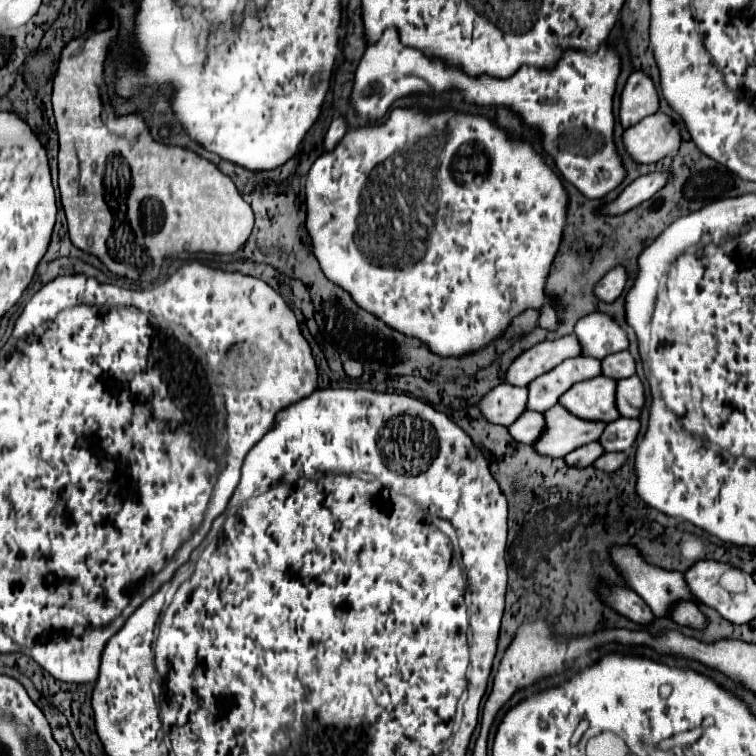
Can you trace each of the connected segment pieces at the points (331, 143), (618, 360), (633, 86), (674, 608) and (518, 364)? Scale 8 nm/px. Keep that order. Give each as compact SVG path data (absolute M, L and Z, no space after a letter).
M336 118L336 120L330 124L328 132L326 132L324 150L332 150L332 148L344 138L344 134L346 134L346 122L344 122L344 118Z
M616 352L610 354L602 360L602 376L612 378L612 380L622 380L628 378L636 372L636 364L634 358L630 356L630 352Z
M632 72L620 94L620 124L630 128L658 110L658 92L644 72Z
M678 600L670 606L670 618L678 622L680 626L692 626L692 628L704 628L706 618L698 610L698 606L690 600Z
M574 334L556 338L550 342L540 342L530 350L522 352L506 370L506 382L512 386L528 386L534 378L556 368L562 360L580 354L578 340Z

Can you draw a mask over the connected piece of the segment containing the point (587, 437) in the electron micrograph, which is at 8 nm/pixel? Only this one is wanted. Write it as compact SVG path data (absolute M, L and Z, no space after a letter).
M560 404L546 410L544 416L546 430L538 436L538 442L534 442L532 448L550 458L564 458L572 450L598 440L606 426L604 422L580 420Z

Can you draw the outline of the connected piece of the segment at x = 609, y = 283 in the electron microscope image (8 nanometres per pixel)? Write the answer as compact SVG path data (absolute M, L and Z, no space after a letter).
M614 268L610 270L596 286L594 286L594 294L598 300L602 302L614 302L622 290L626 286L626 270L624 268Z

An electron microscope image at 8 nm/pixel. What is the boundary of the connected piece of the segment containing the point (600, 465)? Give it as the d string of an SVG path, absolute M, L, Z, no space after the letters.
M610 452L610 454L602 454L602 458L598 458L592 466L602 472L614 472L624 464L624 460L626 460L624 452Z

